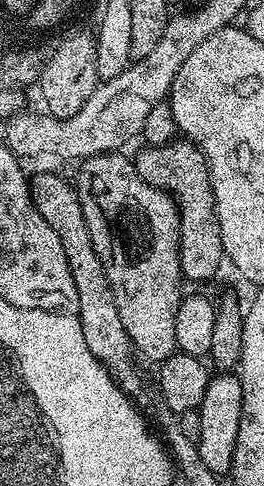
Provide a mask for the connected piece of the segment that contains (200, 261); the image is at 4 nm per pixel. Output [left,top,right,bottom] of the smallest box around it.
[133,138,224,281]

